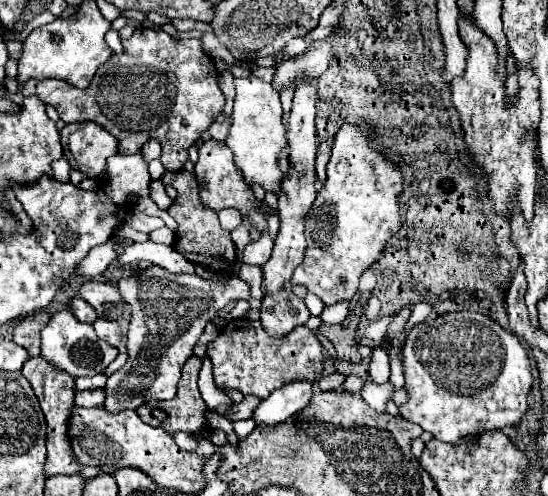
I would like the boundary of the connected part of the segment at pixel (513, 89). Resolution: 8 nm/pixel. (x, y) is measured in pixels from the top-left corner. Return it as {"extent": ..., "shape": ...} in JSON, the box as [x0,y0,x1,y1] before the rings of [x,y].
{"extent":[505,51,519,97],"shape":[[[509,51],[511,57],[507,57],[507,83],[505,89],[509,93],[509,97],[517,97],[519,93],[519,81],[517,81],[517,67],[515,67],[515,57],[513,51]]]}

